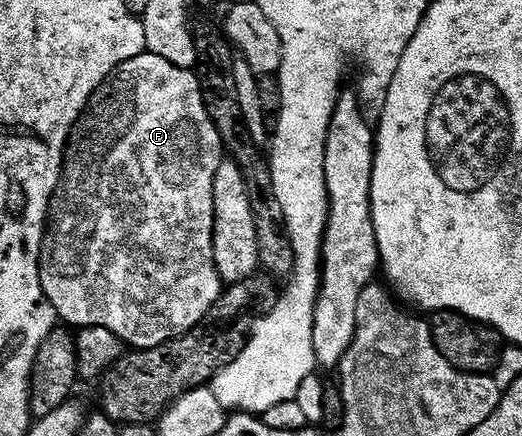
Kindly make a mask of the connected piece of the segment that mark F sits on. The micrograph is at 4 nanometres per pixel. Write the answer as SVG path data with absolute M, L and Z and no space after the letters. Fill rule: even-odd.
M147 51L145 54L138 56L135 60L129 60L122 65L109 81L98 89L93 100L90 101L90 107L86 109L81 120L74 126L74 131L70 133L70 143L66 145L66 158L62 165L62 182L56 197L56 211L52 216L52 235L48 240L48 255L42 262L42 285L46 291L46 296L52 302L54 312L58 316L59 321L64 325L71 324L74 330L81 330L90 327L103 327L104 330L110 330L116 338L134 350L145 350L148 348L159 348L165 344L171 344L174 340L181 340L183 336L189 336L209 317L214 311L214 305L218 303L218 299L223 294L224 285L220 274L216 270L216 258L214 257L214 183L216 182L216 172L220 170L224 159L224 149L222 147L222 139L216 130L216 126L212 122L210 112L206 109L207 93L204 91L204 84L201 79L194 77L195 73L188 68L180 66L172 66L172 62L168 62L164 58L160 58L156 54Z

